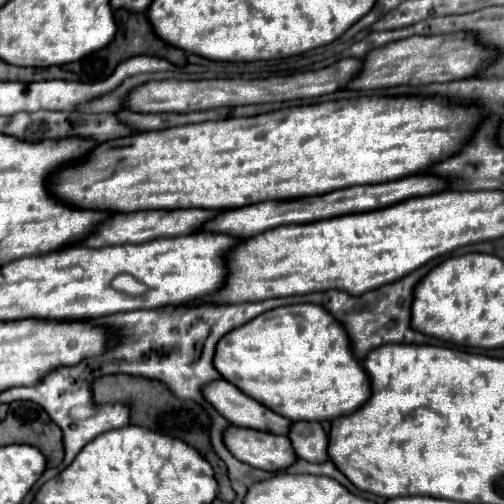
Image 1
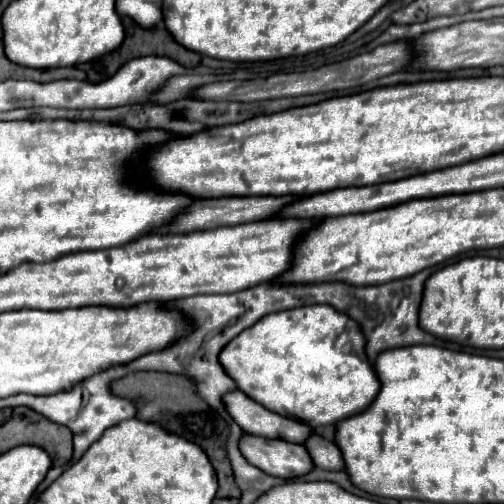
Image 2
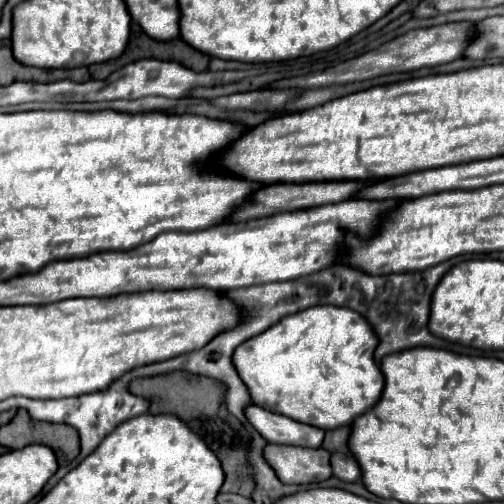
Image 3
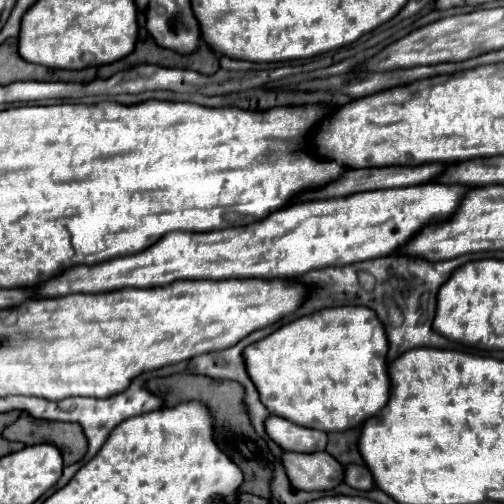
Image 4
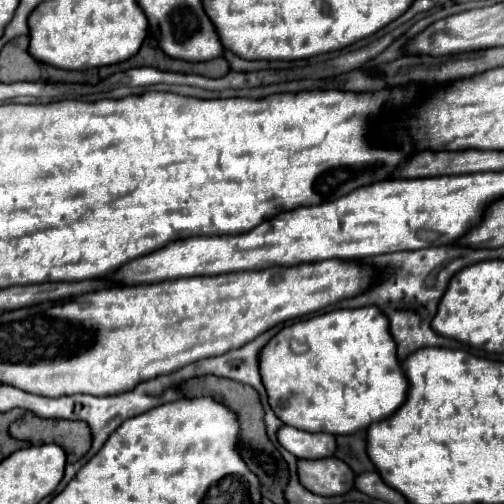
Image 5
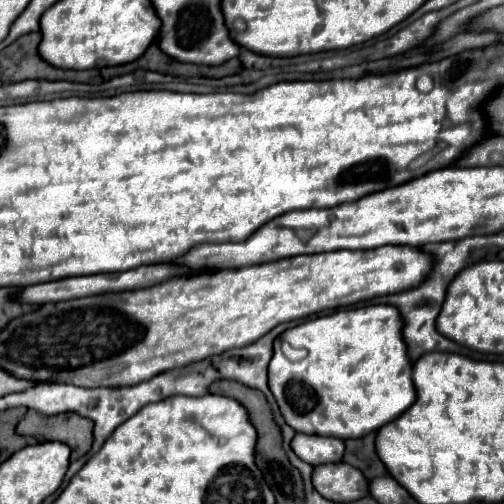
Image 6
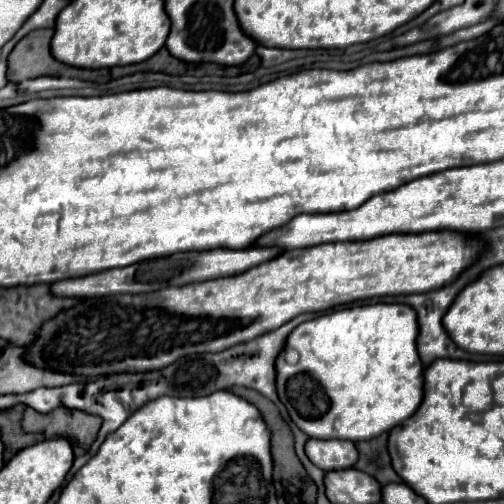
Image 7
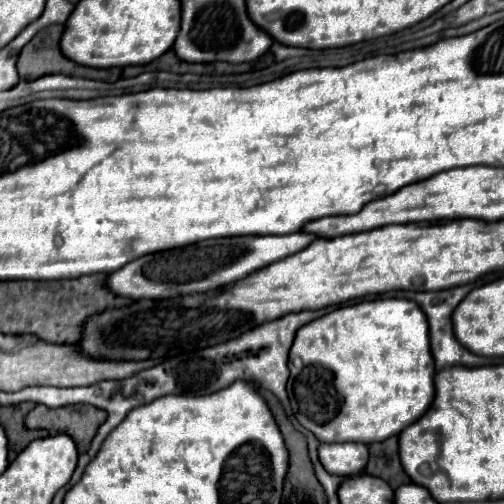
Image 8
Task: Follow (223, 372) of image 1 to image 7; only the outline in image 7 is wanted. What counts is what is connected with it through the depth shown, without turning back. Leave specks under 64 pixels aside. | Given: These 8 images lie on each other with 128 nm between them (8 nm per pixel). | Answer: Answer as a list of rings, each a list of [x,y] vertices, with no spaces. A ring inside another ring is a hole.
[[[366,304],[342,308],[296,326],[276,358],[276,390],[290,420],[310,438],[370,440],[404,422],[422,402],[422,370],[416,356],[416,312],[406,304]]]

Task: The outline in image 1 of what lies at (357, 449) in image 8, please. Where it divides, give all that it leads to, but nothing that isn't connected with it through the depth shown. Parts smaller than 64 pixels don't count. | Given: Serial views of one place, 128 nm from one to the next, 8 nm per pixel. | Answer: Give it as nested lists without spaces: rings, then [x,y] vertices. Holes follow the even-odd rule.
[[[224,378],[212,380],[212,384],[204,384],[202,394],[230,424],[256,428],[272,434],[288,434],[288,418],[264,408],[260,402],[252,400]]]

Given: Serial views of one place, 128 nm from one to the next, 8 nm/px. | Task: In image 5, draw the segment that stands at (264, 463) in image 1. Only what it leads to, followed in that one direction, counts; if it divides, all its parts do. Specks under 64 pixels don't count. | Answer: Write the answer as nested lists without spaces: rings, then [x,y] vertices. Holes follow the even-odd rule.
[[[330,456],[320,460],[298,460],[300,484],[320,496],[340,496],[354,488],[356,474],[348,464]]]

